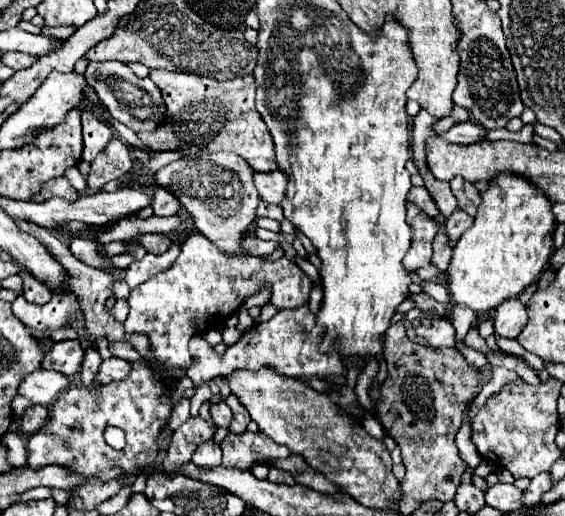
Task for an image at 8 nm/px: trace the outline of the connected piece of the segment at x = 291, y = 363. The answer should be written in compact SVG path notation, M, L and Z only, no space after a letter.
M307 306L295 308L295 310L279 310L277 316L273 316L267 322L255 324L249 328L239 342L227 348L225 354L217 354L209 342L203 340L201 334L193 336L189 340L189 352L193 356L193 366L187 370L187 376L193 380L193 386L199 388L207 384L213 394L220 390L213 378L219 374L231 374L237 369L257 370L259 366L273 366L279 374L285 376L311 376L325 380L327 376L343 376L345 364L341 358L339 348L331 348L329 352L321 352L321 338L325 338L325 328L317 326L315 316L309 312Z

